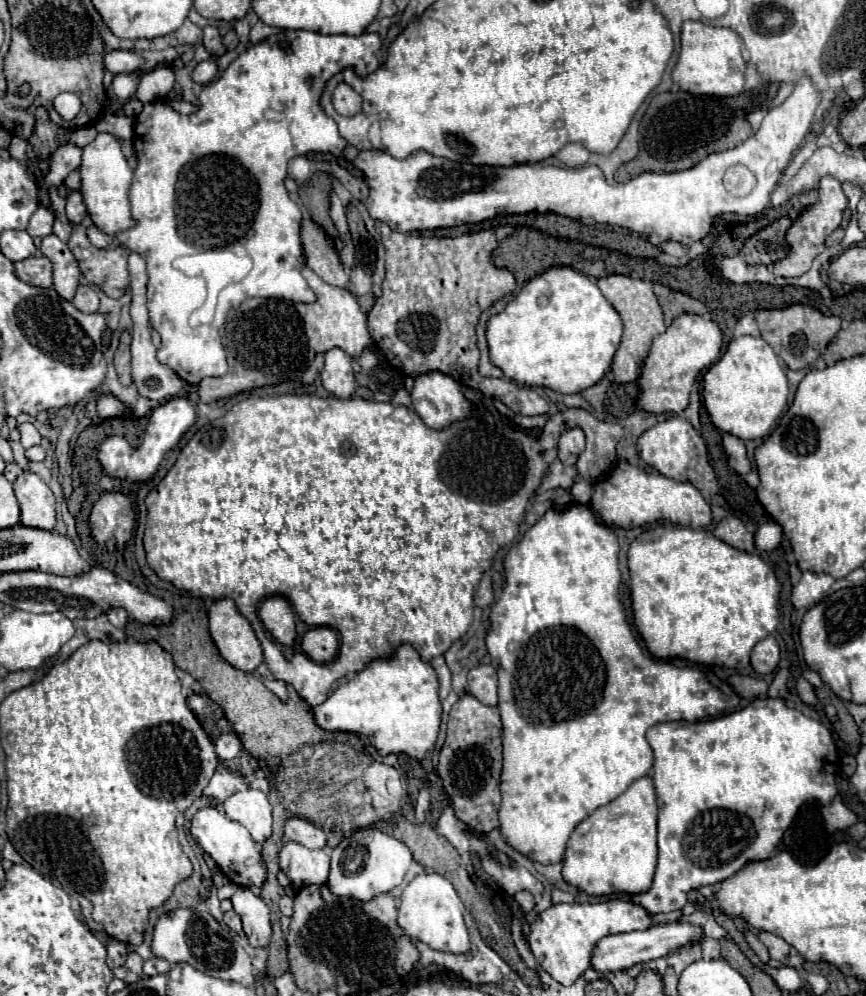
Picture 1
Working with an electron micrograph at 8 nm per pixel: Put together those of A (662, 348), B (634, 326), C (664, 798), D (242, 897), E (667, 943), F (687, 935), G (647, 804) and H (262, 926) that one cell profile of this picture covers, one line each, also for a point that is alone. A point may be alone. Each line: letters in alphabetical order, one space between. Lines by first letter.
A
B
C
D H
E F
G

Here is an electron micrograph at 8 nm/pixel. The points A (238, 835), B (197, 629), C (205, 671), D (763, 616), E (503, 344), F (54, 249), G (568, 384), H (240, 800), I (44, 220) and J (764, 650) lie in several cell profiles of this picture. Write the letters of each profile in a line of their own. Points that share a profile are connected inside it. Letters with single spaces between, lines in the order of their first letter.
A
B C
D
E G
F
H
I
J

